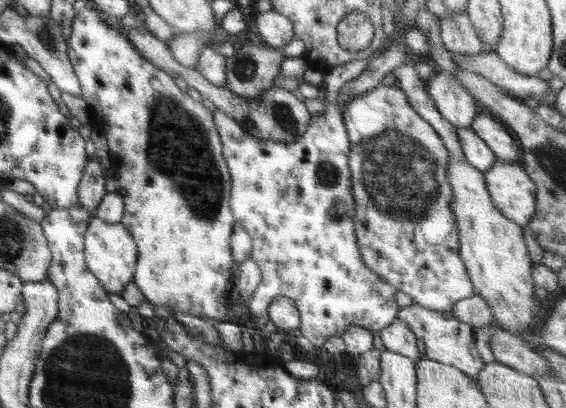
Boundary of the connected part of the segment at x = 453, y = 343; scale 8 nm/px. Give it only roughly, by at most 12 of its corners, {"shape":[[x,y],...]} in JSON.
{"shape":[[416,304],[397,319],[424,341],[422,357],[478,379],[473,326]]}

